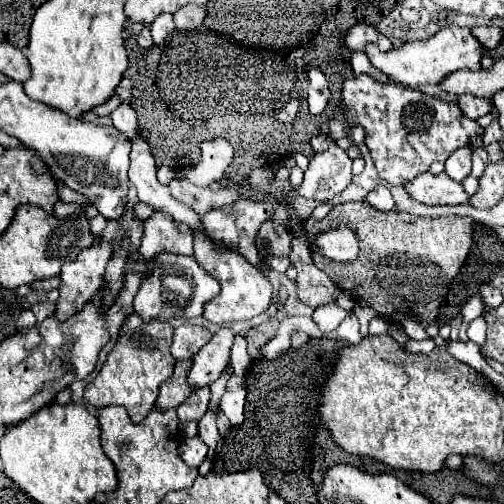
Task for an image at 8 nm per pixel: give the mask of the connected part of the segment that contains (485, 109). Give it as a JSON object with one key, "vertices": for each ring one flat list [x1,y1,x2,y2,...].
{"vertices":[[460,95,458,97,458,107,462,109,462,113,468,119,476,121,478,117,484,117,486,113,490,113,492,103,488,99,480,99,480,97,474,97,474,95]]}

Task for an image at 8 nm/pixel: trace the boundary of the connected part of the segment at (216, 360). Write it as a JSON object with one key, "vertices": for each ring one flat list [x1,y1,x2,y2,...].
{"vertices":[[220,329,198,355,192,359,192,369,188,371,188,383,198,389,214,383,224,367,230,363,230,347,234,341,234,333,230,329]]}

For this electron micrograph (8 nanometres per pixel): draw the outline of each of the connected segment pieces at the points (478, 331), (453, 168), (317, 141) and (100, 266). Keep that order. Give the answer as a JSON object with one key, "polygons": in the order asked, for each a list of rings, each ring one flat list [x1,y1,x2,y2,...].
{"polygons":[[[477,317,468,327,468,339,478,343,478,345,484,345,484,341,486,341,486,328,487,325,484,317]],[[462,147,462,149,454,151,454,153,446,159,446,173,448,173,448,177,452,177,454,181,462,183,462,179,470,175,470,167,472,167,470,153,472,153,470,147]],[[317,135,310,140,310,145,316,153,325,151,332,143,333,140,328,135]],[[100,243,82,251,76,261,62,265,60,297,54,309,54,317,58,321,74,317,94,297,94,293,102,285,102,275,110,255,112,255,112,245]]]}

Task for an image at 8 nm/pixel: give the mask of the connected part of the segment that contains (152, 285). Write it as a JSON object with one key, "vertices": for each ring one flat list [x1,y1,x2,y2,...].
{"vertices":[[160,253,152,261,152,271,142,277,140,289,134,297,134,311,142,319,196,319,202,315,202,307,220,291,220,283,208,273,202,271,202,265,190,255]]}

